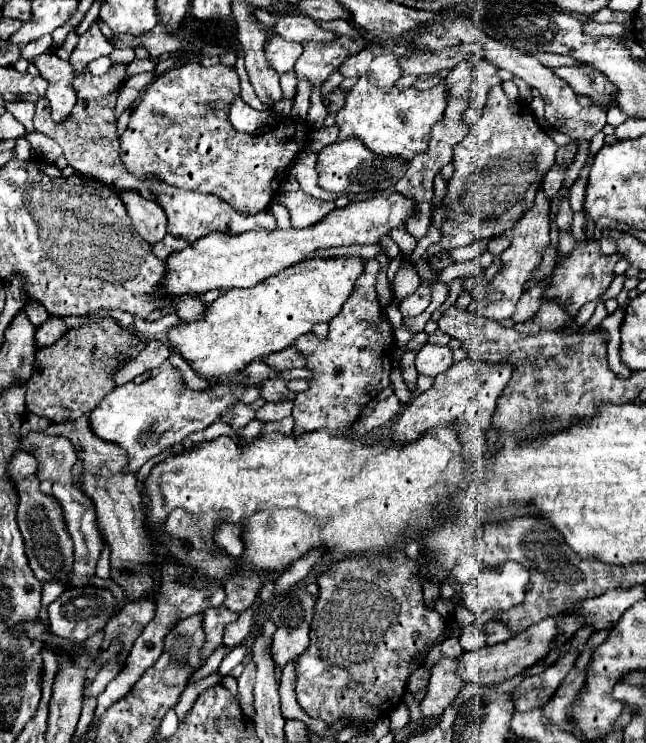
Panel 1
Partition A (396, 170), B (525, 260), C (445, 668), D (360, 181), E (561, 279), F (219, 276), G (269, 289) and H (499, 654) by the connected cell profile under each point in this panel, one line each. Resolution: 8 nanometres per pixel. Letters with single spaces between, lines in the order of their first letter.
A D
B
C
E
F
G
H

